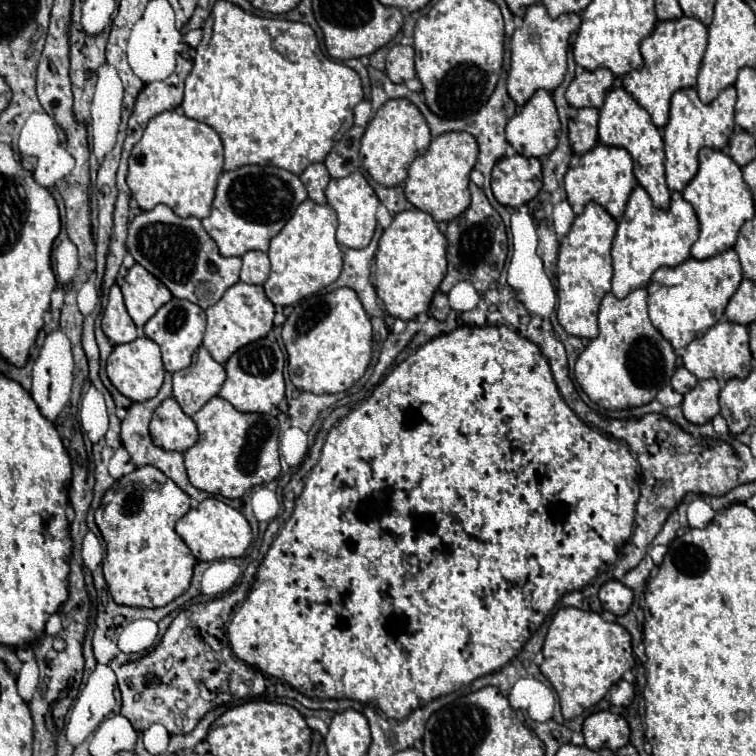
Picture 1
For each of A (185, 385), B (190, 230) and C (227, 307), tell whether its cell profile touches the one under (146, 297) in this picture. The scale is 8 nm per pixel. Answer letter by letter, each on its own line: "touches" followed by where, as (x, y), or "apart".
A: apart
B: touches (156, 277)
C: apart

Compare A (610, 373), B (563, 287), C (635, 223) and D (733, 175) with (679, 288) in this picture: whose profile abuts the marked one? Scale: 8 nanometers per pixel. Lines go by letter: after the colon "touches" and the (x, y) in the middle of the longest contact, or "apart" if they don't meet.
A: touches (654, 325)
B: apart
C: touches (668, 267)
D: touches (712, 256)

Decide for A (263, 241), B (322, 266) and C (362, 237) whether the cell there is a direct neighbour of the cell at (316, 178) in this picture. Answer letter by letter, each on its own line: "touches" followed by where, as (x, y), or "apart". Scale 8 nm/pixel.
A: touches (303, 186)
B: touches (316, 202)
C: touches (324, 191)

